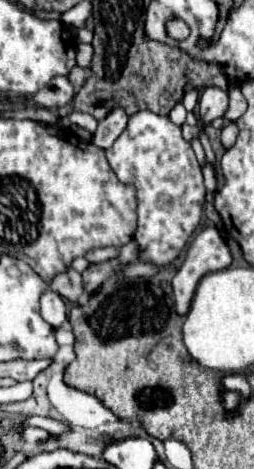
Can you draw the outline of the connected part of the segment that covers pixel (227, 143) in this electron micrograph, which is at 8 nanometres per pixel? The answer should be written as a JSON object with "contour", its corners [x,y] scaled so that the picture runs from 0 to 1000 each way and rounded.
{"contour":[[[894,262],[886,271],[878,271],[878,279],[870,279],[870,309],[886,313],[886,318],[902,318],[917,305],[925,305],[925,292],[933,292],[933,267],[925,262]]]}

